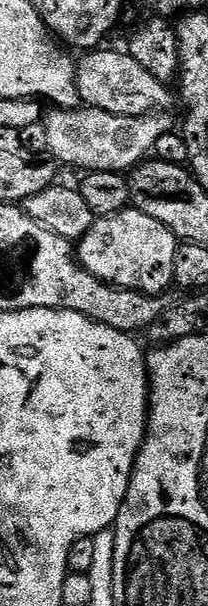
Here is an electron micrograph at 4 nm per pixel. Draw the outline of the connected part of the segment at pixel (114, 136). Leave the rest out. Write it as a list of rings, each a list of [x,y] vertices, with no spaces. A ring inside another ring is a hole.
[[[91,106],[76,109],[54,108],[45,119],[45,133],[55,141],[54,156],[60,164],[101,172],[125,173],[142,164],[157,143],[172,129],[167,113],[121,116]]]

